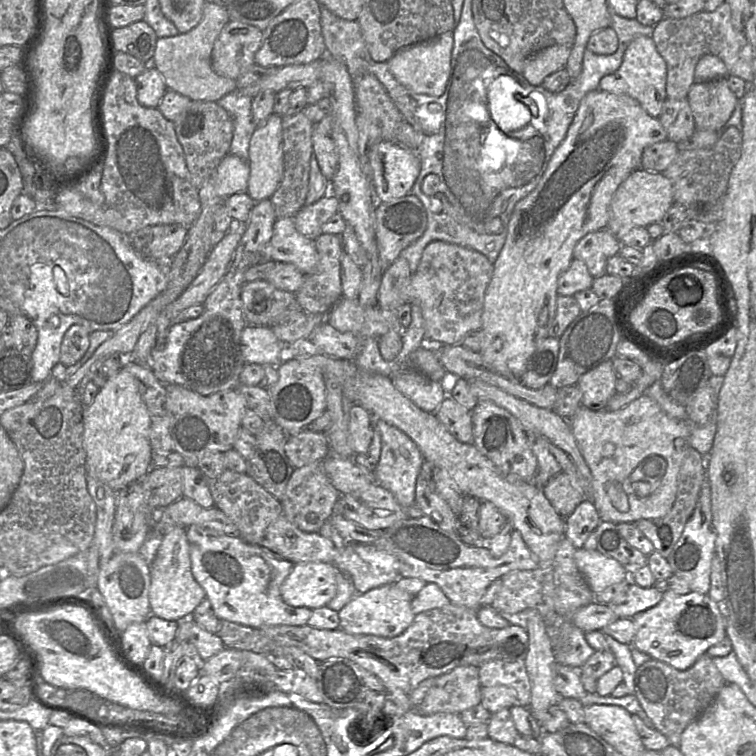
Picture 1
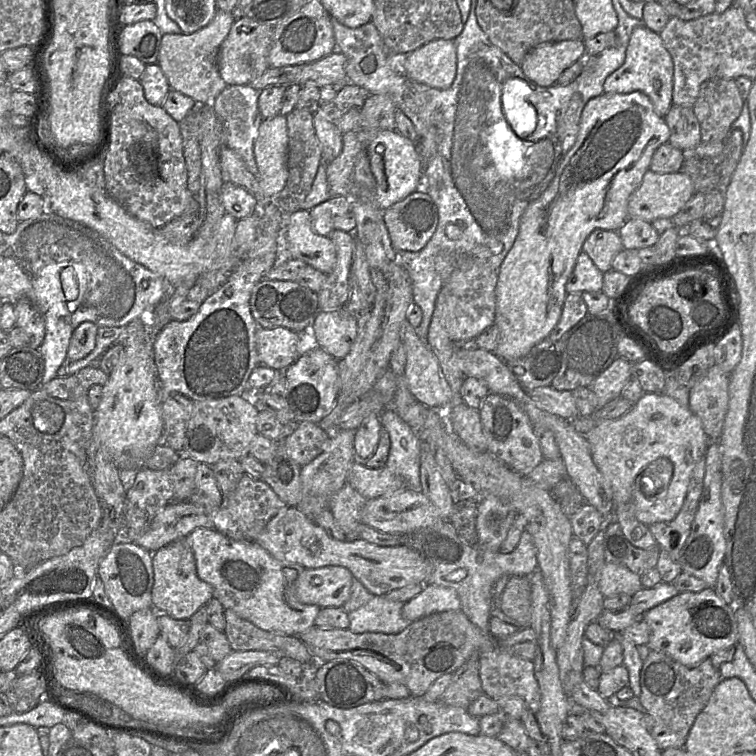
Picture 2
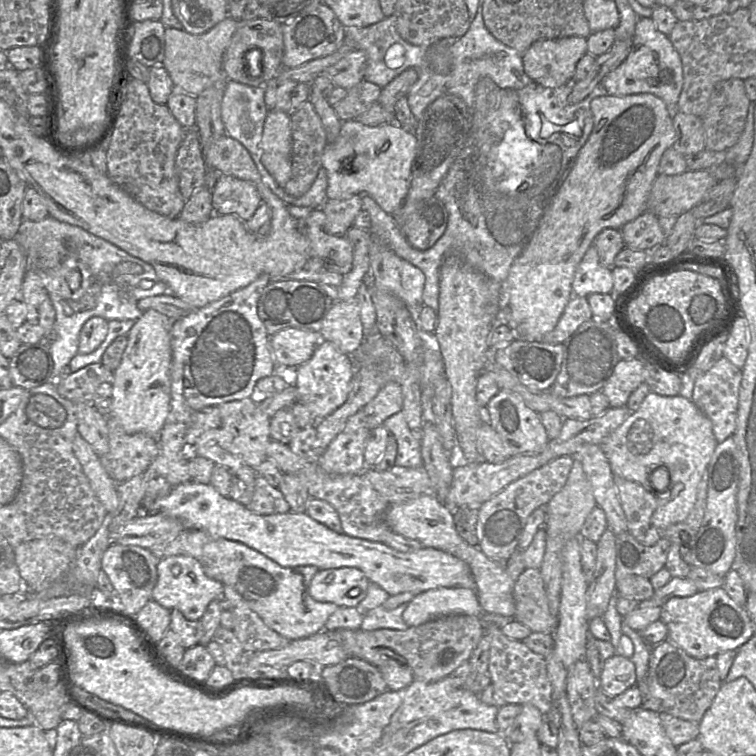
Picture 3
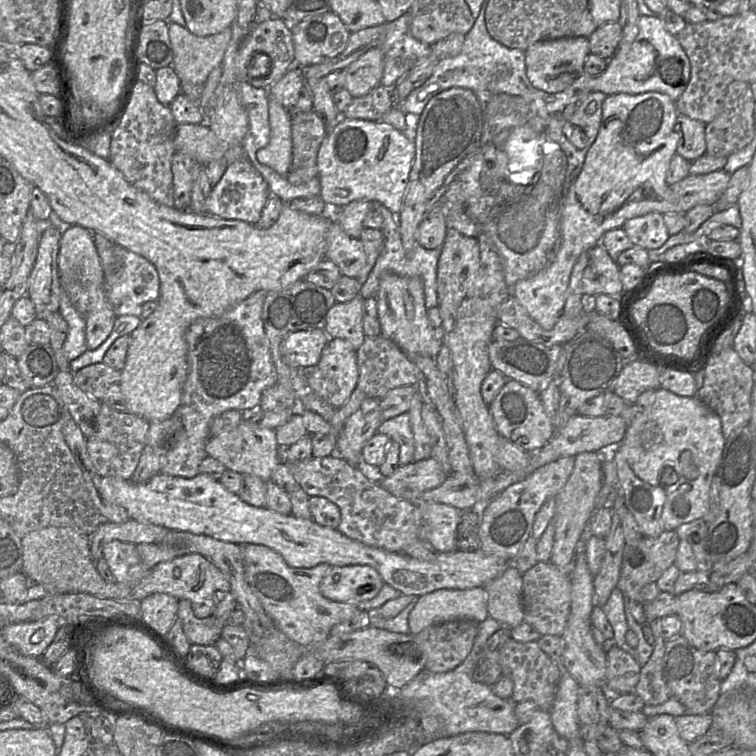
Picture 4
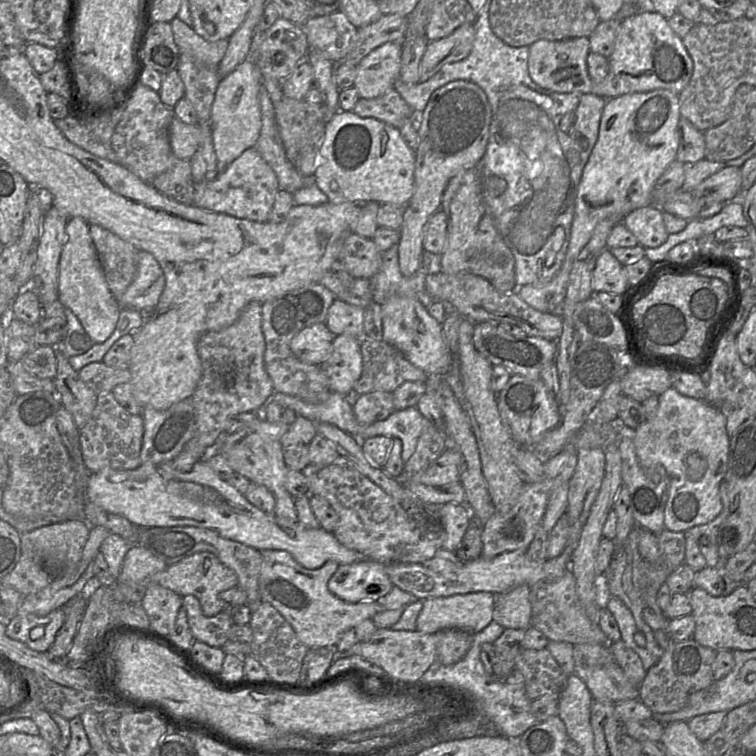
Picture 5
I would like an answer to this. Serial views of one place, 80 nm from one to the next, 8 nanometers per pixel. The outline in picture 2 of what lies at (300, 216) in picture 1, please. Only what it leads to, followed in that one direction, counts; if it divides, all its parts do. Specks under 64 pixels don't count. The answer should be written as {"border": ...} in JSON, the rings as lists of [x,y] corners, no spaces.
{"border":[[[331,196],[325,202],[307,210],[310,212],[314,231],[321,236],[328,236],[334,231],[335,221],[350,213],[350,198]]]}

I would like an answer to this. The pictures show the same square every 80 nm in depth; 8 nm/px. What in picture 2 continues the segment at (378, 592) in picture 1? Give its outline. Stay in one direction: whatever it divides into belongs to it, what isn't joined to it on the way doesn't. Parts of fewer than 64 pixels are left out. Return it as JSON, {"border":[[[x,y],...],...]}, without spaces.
{"border":[[[374,595],[365,605],[348,612],[348,629],[354,633],[398,634],[411,623],[402,615],[404,604],[385,595]]]}

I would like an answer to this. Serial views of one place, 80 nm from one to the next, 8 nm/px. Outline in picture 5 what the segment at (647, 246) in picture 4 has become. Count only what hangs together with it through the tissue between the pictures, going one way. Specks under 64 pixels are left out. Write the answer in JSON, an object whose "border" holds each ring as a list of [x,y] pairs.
{"border":[[[646,206],[628,213],[622,219],[623,225],[636,237],[643,248],[656,248],[668,237],[663,211],[658,206]]]}

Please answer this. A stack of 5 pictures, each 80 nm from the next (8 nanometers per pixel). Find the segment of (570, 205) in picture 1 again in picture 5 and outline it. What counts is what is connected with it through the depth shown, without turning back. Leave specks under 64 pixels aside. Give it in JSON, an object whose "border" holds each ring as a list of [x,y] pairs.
{"border":[[[667,89],[623,94],[606,100],[598,138],[578,186],[570,239],[563,264],[546,284],[517,287],[517,294],[524,302],[544,313],[560,310],[572,265],[590,240],[597,224],[603,219],[624,217],[633,210],[646,206],[658,206],[663,212],[687,221],[696,217],[699,199],[682,189],[653,201],[653,189],[657,180],[668,165],[676,160],[679,144],[677,125],[680,118],[678,95]]]}

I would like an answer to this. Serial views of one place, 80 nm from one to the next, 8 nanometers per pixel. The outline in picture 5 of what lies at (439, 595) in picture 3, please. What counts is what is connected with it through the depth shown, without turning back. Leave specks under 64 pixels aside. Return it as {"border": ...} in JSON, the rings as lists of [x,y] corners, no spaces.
{"border":[[[475,592],[420,600],[423,601],[423,606],[416,621],[416,631],[423,634],[435,634],[446,629],[459,629],[474,635],[493,620],[495,597],[496,595],[490,592]]]}

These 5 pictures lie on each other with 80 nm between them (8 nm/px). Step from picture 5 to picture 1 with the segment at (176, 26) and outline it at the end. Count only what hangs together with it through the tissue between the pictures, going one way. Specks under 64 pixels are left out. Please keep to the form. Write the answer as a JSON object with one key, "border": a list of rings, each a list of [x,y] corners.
{"border":[[[206,1],[202,19],[192,30],[175,36],[158,38],[150,65],[160,72],[168,89],[187,96],[191,100],[210,102],[217,102],[226,94],[236,90],[236,81],[218,75],[211,64],[214,42],[229,21],[225,7]]]}

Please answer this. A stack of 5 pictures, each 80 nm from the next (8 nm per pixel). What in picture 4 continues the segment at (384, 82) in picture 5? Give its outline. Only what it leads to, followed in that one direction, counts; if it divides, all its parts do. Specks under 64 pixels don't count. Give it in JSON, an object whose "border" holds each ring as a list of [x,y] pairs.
{"border":[[[379,47],[371,48],[343,72],[345,89],[354,97],[367,94],[380,85],[384,69],[384,55]]]}

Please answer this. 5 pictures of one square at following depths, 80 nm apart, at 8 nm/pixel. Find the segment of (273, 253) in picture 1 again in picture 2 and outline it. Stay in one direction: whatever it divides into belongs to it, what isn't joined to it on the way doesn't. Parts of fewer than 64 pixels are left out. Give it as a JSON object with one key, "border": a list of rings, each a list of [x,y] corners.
{"border":[[[309,210],[286,215],[285,238],[290,259],[302,260],[327,274],[334,269],[335,245],[328,236],[321,236],[314,231]]]}

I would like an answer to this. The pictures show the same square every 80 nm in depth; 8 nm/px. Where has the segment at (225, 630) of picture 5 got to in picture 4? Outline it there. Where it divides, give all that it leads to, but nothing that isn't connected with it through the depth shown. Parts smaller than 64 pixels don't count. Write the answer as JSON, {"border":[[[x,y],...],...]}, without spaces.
{"border":[[[185,599],[179,600],[177,617],[181,620],[183,631],[191,645],[215,645],[221,638],[222,629],[226,625],[213,615],[203,619],[197,618],[191,602]]]}

